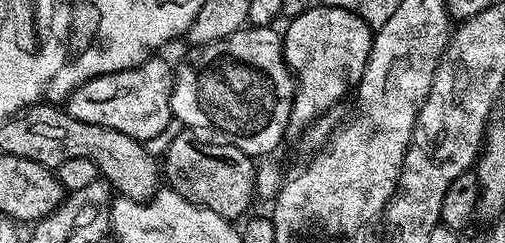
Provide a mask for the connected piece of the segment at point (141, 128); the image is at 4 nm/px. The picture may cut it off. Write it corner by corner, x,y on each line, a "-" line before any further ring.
152,58
144,60
137,68
127,68
118,77
120,92
115,92
116,73
110,72
104,76
94,76
92,80
86,80
79,88
74,88
71,95
65,101
65,110
73,118
81,122
93,122
93,126
105,126
121,130
121,134
129,134
129,138
144,142
147,139
155,138
165,130
163,116
172,116
171,108
163,108
163,104
151,104
151,100
171,100
173,87
173,68
165,61

